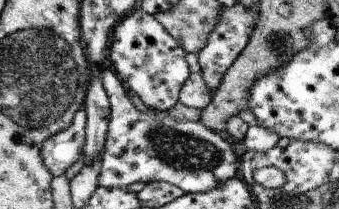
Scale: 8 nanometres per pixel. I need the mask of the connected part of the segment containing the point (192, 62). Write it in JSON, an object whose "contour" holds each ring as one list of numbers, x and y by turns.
{"contour":[[186,54,185,60,189,64,190,73,187,82,183,84,183,88,179,93,179,102,189,108,196,108,200,111,205,110,205,107,209,106,211,90,205,84,205,78,201,74,198,56]]}

